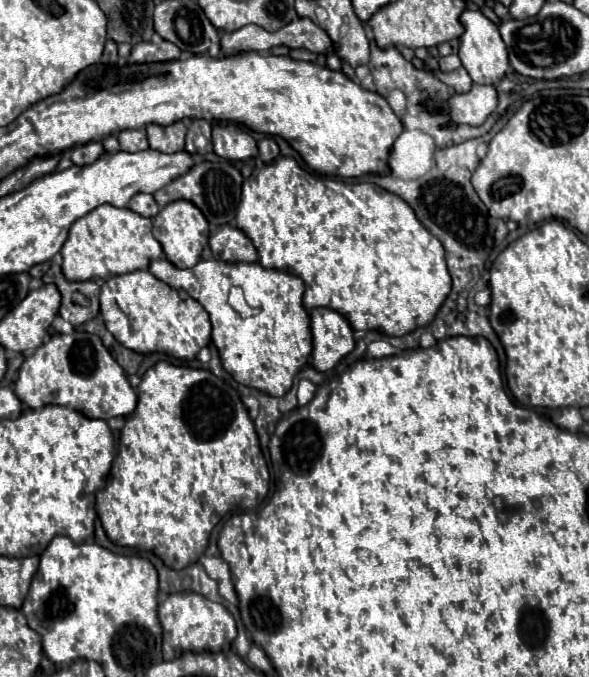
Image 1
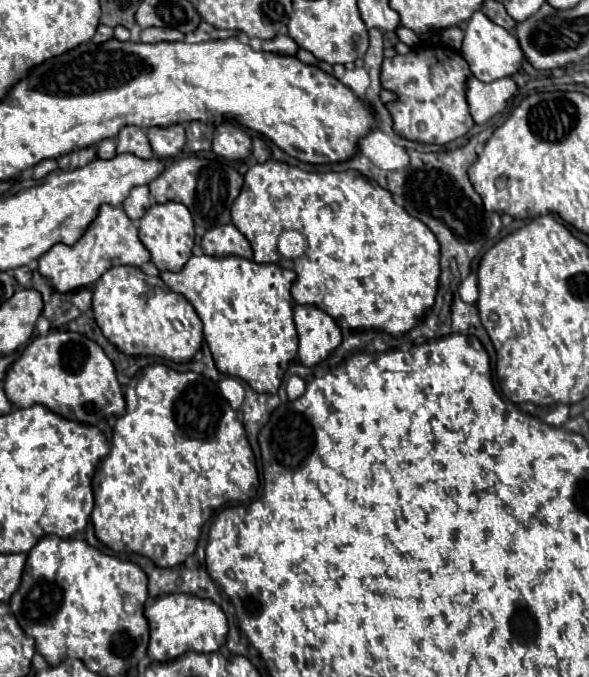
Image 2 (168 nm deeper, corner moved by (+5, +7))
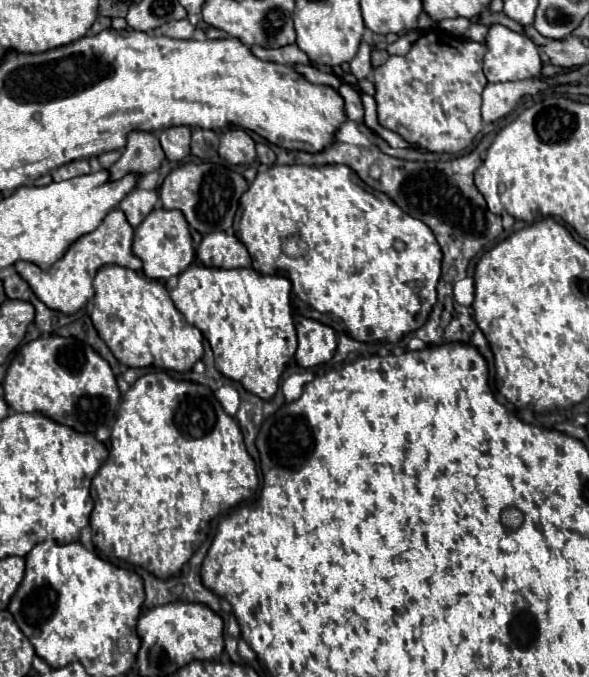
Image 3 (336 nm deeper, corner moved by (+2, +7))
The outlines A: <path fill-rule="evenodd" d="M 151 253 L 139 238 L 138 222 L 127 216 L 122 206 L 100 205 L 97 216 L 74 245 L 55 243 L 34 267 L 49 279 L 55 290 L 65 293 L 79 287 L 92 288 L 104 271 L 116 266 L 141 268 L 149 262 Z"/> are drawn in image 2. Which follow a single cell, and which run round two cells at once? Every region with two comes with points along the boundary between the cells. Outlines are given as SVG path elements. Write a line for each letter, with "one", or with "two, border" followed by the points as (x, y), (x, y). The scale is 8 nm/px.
A: one

